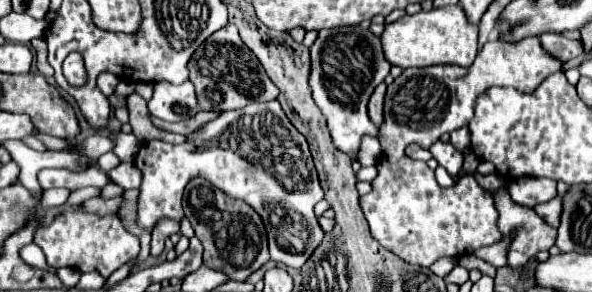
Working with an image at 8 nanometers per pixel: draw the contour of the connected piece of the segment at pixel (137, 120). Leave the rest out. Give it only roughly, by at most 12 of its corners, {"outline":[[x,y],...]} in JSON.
{"outline":[[128,96],[130,126],[142,140],[186,142],[182,134],[156,128],[148,116],[146,100]]}

